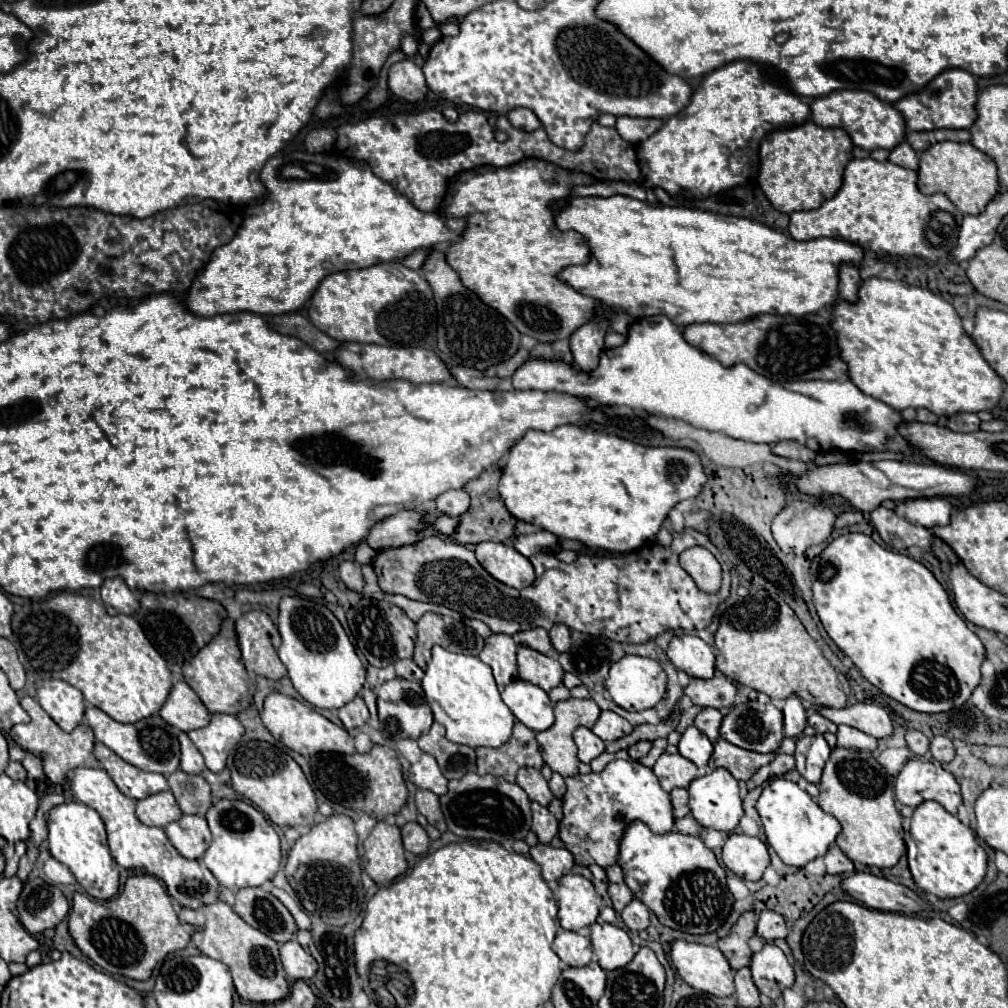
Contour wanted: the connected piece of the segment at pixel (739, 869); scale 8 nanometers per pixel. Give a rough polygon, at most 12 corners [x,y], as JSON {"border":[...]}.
{"border":[[729,834],[721,860],[735,876],[759,880],[769,852],[755,836]]}

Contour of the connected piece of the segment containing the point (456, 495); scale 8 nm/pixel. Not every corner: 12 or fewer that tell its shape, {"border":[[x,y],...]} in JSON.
{"border":[[447,490],[435,500],[437,510],[461,516],[469,508],[465,490]]}

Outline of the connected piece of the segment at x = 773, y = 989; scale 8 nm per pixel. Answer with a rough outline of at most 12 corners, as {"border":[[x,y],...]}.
{"border":[[773,942],[749,968],[759,994],[781,998],[795,982],[793,966]]}

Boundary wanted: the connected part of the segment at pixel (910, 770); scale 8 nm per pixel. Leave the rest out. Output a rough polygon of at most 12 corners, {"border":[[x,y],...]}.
{"border":[[909,760],[895,778],[905,806],[957,814],[961,788],[939,762]]}

